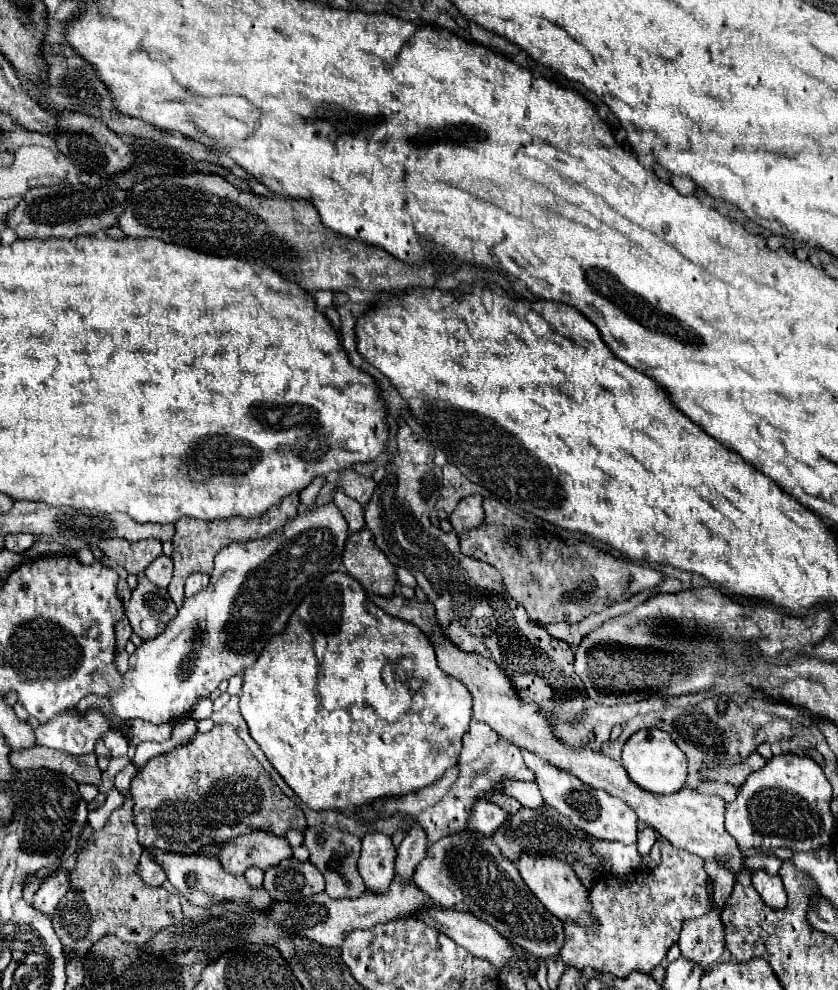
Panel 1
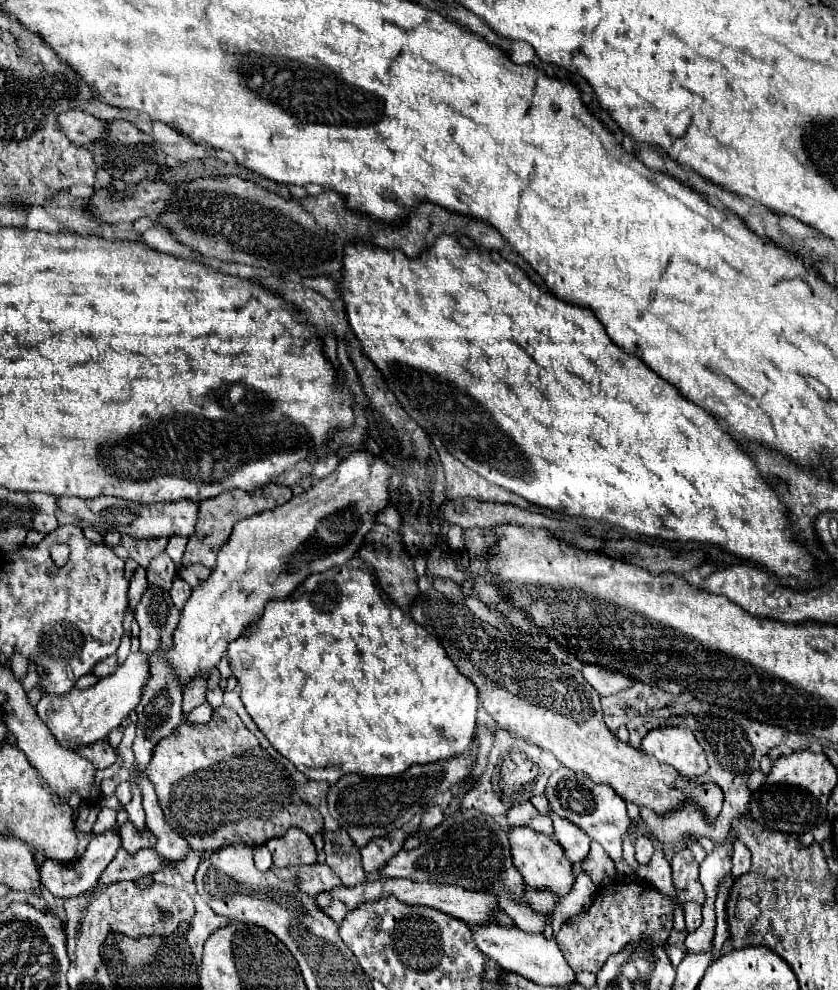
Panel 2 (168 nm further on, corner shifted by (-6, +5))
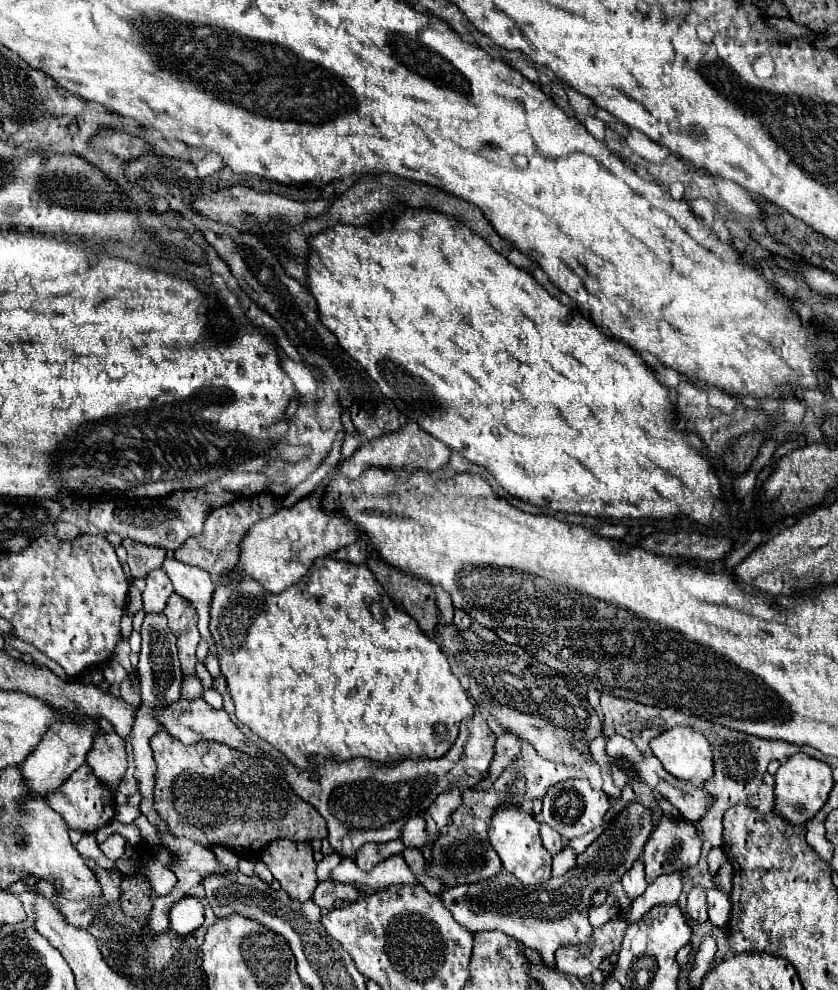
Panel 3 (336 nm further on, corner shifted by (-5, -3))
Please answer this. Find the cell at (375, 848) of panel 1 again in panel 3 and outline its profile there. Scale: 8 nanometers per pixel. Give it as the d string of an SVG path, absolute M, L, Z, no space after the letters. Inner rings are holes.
M401 838L385 842L385 844L365 844L365 846L361 846L361 850L357 850L355 862L361 870L373 870L379 862L383 862L395 854L401 854L403 850L405 850L405 844Z

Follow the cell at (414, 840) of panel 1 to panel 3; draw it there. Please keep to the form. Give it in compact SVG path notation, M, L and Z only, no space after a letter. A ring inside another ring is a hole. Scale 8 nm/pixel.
M451 790L449 794L439 794L433 800L433 806L429 806L431 818L437 822L437 828L443 828L449 822L449 816L453 810L461 804L461 790Z

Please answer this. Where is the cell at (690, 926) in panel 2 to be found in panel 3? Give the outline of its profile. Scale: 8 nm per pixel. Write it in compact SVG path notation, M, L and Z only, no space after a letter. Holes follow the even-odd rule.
M693 888L687 896L687 912L685 916L691 922L703 924L707 922L707 902L705 902L705 892L701 888Z

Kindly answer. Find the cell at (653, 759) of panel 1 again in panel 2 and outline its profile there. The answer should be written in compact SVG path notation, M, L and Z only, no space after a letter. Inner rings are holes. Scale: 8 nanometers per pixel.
M668 726L650 730L642 740L642 752L674 766L686 778L702 776L708 770L706 754L690 728Z

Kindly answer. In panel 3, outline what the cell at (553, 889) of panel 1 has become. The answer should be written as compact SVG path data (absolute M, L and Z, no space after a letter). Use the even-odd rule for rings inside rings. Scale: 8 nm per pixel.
M501 806L497 808L491 828L489 828L489 842L497 850L503 868L513 874L523 884L541 884L551 878L551 854L545 850L539 838L539 824L537 820L523 812L519 806Z

